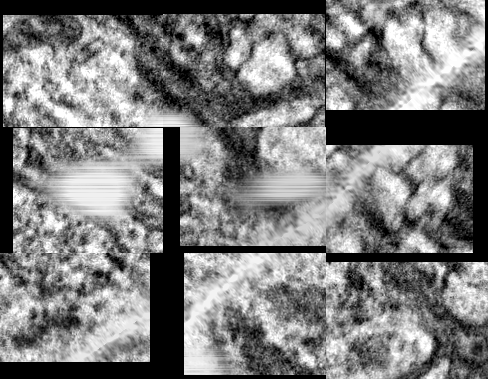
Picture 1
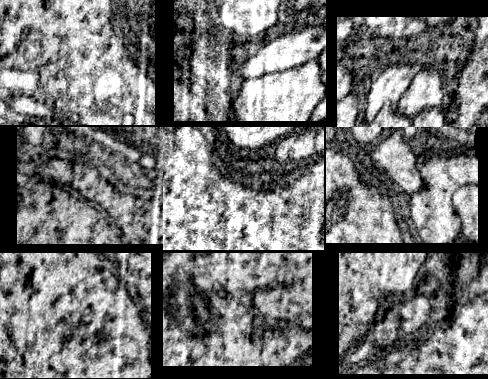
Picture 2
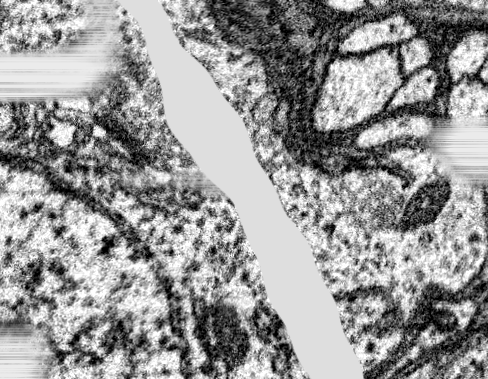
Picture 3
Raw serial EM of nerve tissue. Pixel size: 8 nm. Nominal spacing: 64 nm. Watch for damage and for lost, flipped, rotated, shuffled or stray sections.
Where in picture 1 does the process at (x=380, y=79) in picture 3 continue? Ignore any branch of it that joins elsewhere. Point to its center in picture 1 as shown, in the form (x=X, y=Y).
(x=295, y=151)

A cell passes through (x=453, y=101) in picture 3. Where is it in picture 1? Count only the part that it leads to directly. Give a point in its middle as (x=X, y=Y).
(x=390, y=191)

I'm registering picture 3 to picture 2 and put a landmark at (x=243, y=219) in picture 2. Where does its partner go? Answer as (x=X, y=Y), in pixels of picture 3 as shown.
(x=319, y=208)

